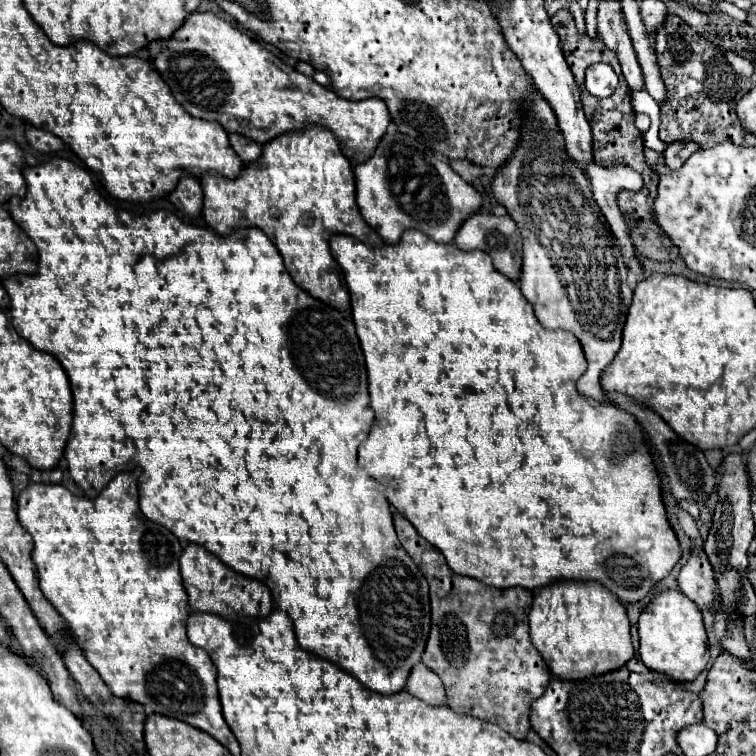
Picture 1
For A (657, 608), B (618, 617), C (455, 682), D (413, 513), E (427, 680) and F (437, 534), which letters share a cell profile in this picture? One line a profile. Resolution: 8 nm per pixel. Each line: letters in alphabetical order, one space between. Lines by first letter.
A
B
C
D F
E

